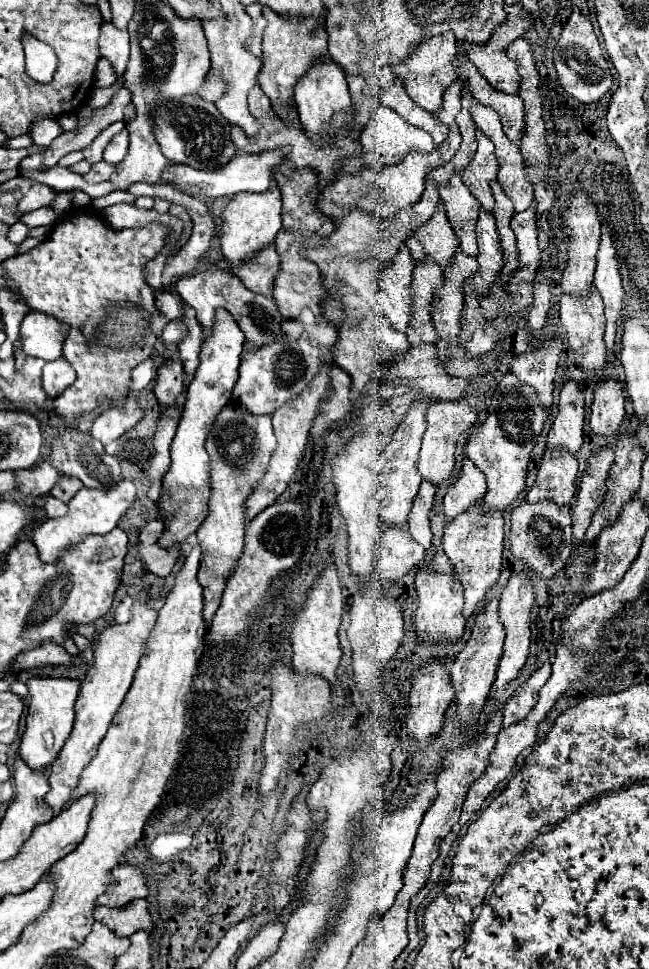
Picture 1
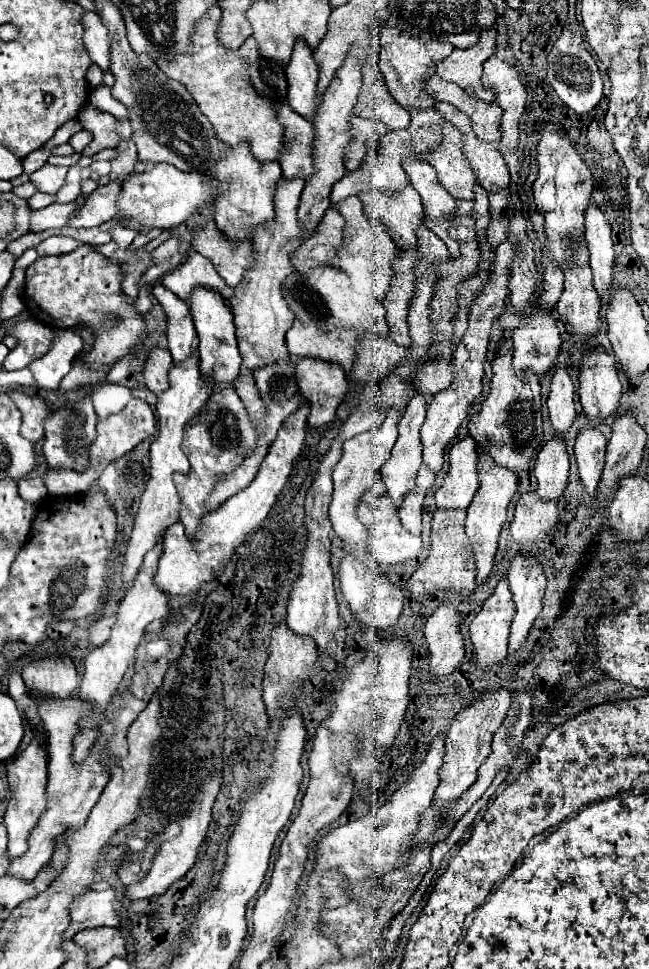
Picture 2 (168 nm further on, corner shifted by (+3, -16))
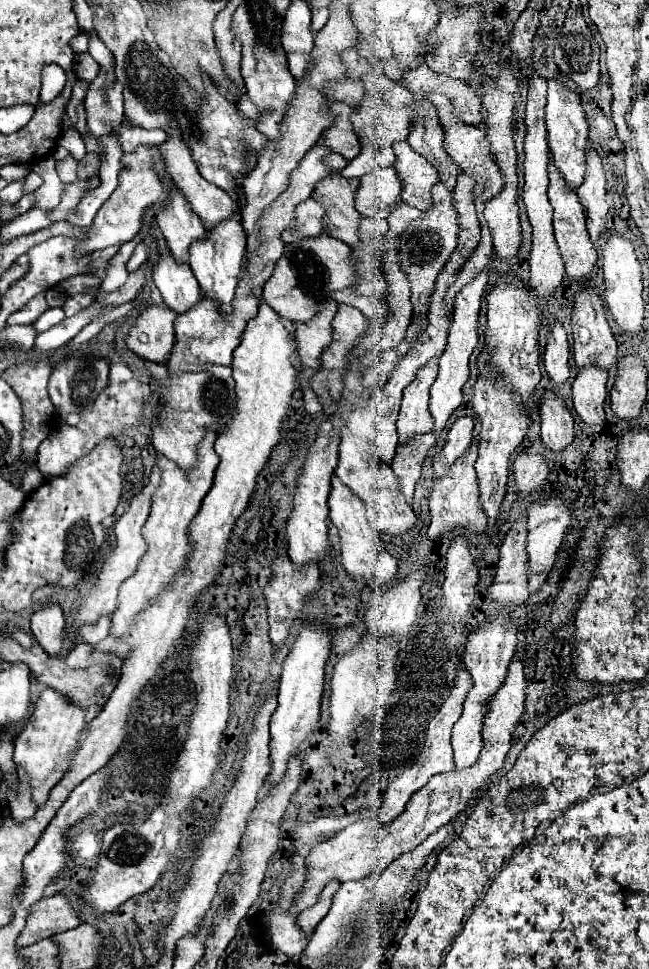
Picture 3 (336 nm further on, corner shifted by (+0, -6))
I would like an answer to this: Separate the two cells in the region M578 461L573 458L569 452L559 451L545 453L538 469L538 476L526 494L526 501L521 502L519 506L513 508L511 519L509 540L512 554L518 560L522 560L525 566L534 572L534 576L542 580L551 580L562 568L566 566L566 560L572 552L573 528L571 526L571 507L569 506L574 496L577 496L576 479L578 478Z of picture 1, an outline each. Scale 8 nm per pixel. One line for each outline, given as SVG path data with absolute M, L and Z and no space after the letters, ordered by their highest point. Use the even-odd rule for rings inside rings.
M559 451L545 453L538 469L538 476L526 494L530 504L541 500L551 500L558 506L570 505L577 496L576 479L578 478L578 461L569 452Z
M541 500L530 504L521 502L513 508L509 540L512 554L522 560L525 566L534 572L534 576L542 580L551 580L562 568L572 552L573 528L571 526L571 507L558 506L551 500Z

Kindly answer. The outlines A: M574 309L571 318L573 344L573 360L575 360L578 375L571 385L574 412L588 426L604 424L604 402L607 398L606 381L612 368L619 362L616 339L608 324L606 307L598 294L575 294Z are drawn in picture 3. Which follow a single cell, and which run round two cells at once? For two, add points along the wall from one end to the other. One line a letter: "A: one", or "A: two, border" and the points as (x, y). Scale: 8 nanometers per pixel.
A: two, border (579, 369), (586, 366), (599, 366), (606, 372)

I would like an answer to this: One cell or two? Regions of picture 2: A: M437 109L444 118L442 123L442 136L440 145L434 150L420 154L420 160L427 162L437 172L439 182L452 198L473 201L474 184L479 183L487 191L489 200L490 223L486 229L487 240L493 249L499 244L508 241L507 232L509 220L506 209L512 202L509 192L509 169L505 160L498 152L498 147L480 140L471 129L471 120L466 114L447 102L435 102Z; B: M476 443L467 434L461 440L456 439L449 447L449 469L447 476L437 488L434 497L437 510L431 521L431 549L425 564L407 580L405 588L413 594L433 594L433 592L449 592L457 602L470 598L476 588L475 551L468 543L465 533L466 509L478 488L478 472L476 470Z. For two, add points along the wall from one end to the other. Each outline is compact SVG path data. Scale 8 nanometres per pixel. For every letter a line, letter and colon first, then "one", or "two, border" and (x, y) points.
A: two, border (444, 121), (448, 121), (462, 133), (462, 153), (477, 182)
B: two, border (438, 507), (452, 508), (465, 510)

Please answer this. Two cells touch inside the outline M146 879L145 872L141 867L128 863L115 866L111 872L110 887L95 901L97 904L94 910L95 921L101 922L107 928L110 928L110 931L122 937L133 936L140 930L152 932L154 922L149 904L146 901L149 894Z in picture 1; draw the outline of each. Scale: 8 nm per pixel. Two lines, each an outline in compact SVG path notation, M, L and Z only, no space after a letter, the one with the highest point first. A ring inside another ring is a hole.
M128 863L115 866L111 872L110 887L96 899L95 903L109 908L121 908L132 900L146 899L149 894L146 879L141 867Z
M146 899L132 900L127 906L121 908L97 905L94 918L95 921L101 922L110 928L110 931L122 937L133 936L140 930L152 932L154 928Z

